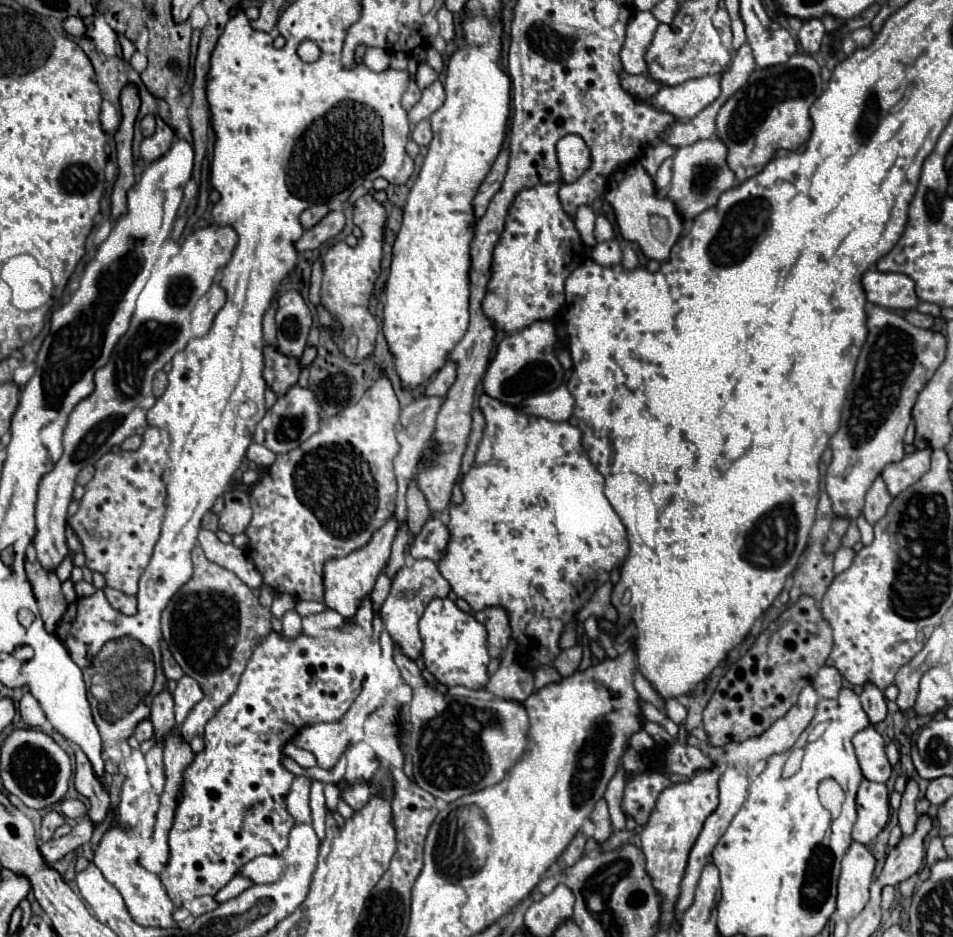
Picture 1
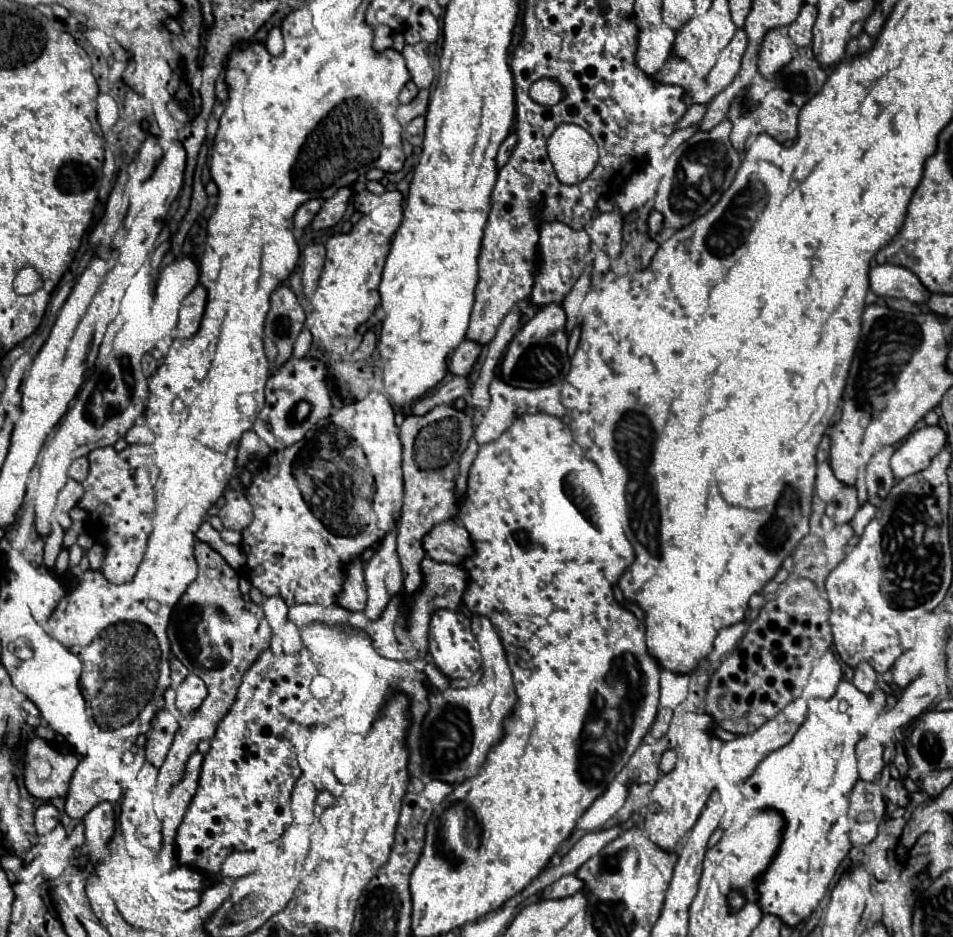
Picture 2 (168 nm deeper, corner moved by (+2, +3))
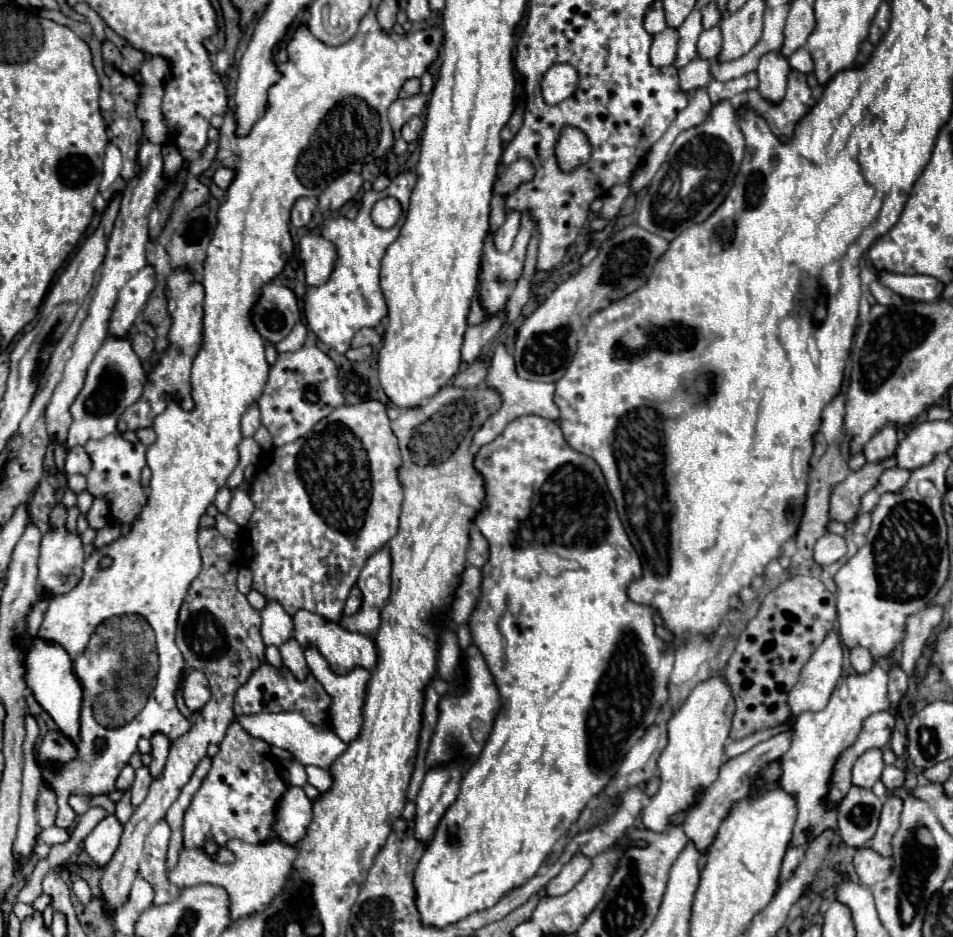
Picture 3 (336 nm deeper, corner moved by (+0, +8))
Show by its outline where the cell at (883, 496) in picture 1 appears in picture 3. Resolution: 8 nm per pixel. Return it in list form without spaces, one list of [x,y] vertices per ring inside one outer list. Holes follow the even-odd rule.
[[[886,424],[864,446],[866,460],[868,462],[880,462],[880,458],[892,456],[896,452],[896,446],[898,446],[898,428],[896,428],[896,424]]]

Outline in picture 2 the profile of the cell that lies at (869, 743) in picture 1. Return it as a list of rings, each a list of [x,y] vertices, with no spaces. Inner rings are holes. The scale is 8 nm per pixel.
[[[862,737],[856,745],[856,755],[858,755],[858,771],[860,779],[864,781],[880,781],[882,769],[884,769],[884,759],[882,759],[882,743],[872,741],[868,737]]]

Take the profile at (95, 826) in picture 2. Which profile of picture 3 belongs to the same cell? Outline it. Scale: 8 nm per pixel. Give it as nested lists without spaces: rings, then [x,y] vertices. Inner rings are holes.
[[[106,816],[86,838],[84,838],[84,850],[92,858],[92,864],[98,868],[106,868],[112,854],[116,852],[120,844],[122,824],[116,820],[116,816]]]

